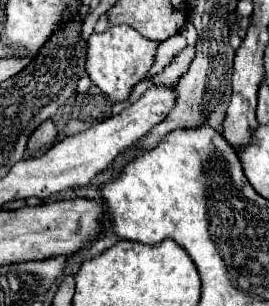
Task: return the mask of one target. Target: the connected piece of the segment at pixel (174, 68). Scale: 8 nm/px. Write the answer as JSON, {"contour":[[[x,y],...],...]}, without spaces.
{"contour":[[[187,45],[181,53],[175,55],[175,59],[161,73],[153,75],[153,81],[157,81],[159,85],[171,85],[177,79],[181,79],[181,75],[185,73],[185,69],[189,69],[189,63],[193,61],[193,53],[195,53],[195,47]]]}

